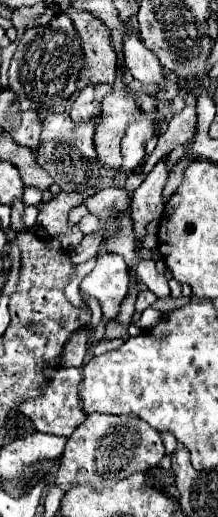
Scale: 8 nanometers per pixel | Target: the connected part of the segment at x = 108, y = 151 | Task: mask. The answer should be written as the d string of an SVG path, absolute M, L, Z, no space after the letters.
M122 84L114 86L114 92L102 100L102 118L96 124L94 146L98 160L110 168L120 168L120 140L128 122L136 116L138 106L132 94L124 92Z

